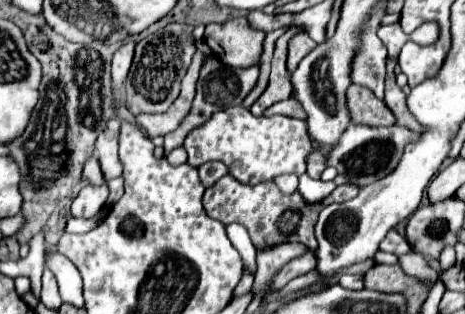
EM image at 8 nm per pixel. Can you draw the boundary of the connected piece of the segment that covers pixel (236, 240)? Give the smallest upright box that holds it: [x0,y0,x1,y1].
[226,223,256,271]

